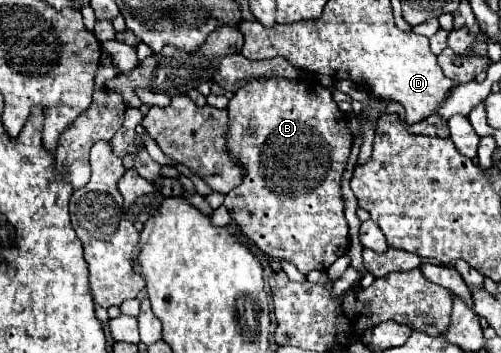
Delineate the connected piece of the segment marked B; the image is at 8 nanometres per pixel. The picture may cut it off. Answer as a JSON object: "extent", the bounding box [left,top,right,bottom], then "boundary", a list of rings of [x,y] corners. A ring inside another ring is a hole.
{"extent":[225,78,353,274],"boundary":[[[313,78],[251,80],[233,94],[227,112],[227,152],[243,168],[243,182],[225,196],[231,218],[255,246],[279,260],[291,262],[301,274],[325,270],[349,248],[349,226],[343,216],[339,188],[353,142],[347,116],[337,108],[331,92]]]}

